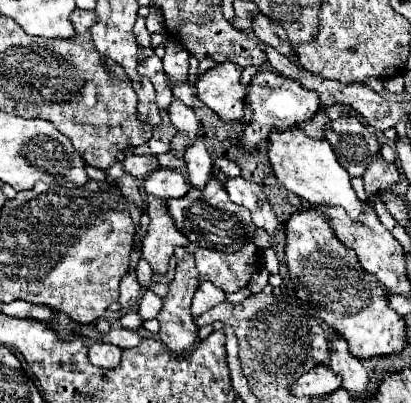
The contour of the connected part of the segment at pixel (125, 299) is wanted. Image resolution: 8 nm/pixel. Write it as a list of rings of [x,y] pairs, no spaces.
[[[129,272],[121,280],[121,296],[119,296],[121,308],[133,308],[137,304],[139,296],[141,296],[141,286],[137,282],[137,276],[135,276],[135,272]]]

